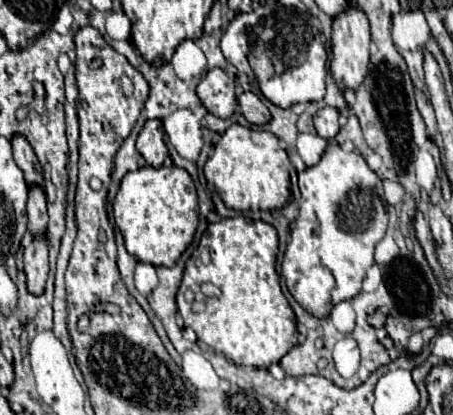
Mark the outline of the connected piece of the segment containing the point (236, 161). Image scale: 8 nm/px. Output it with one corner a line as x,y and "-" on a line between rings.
235,123
215,143
203,171
207,181
215,187
215,191
229,209
259,211
281,209
289,201
289,169
291,161
285,149
281,149
279,139
271,131
249,129

